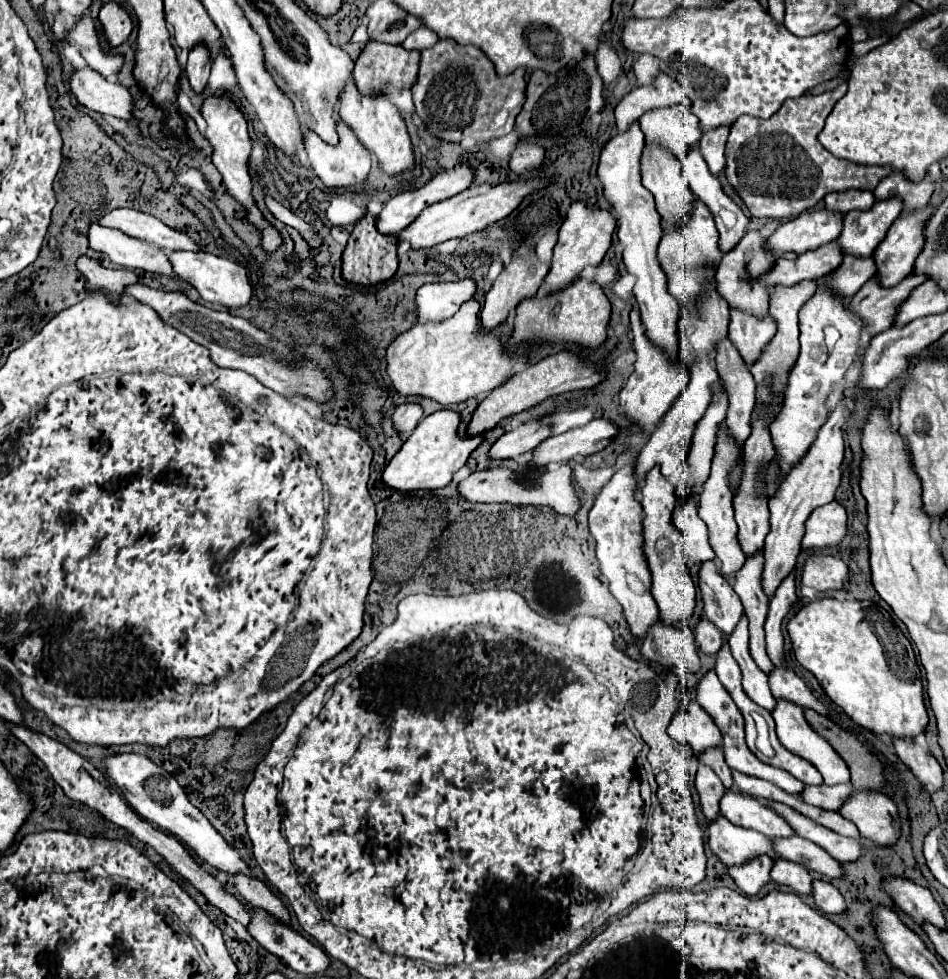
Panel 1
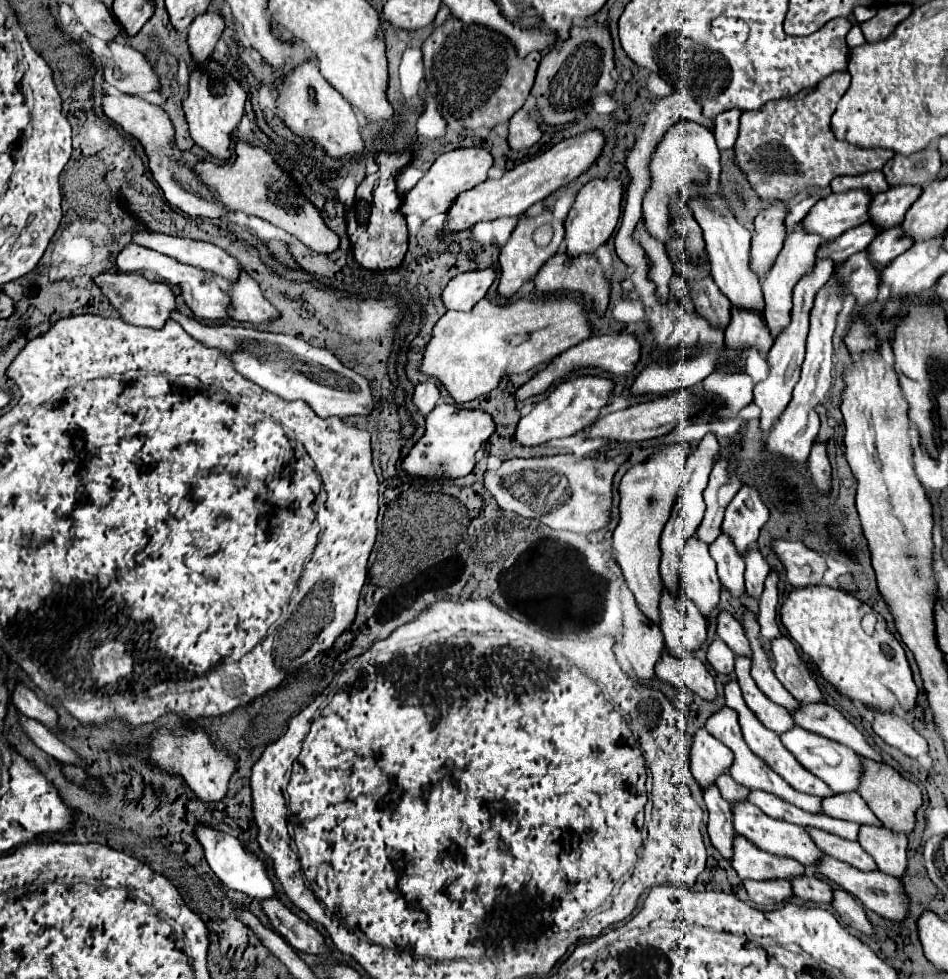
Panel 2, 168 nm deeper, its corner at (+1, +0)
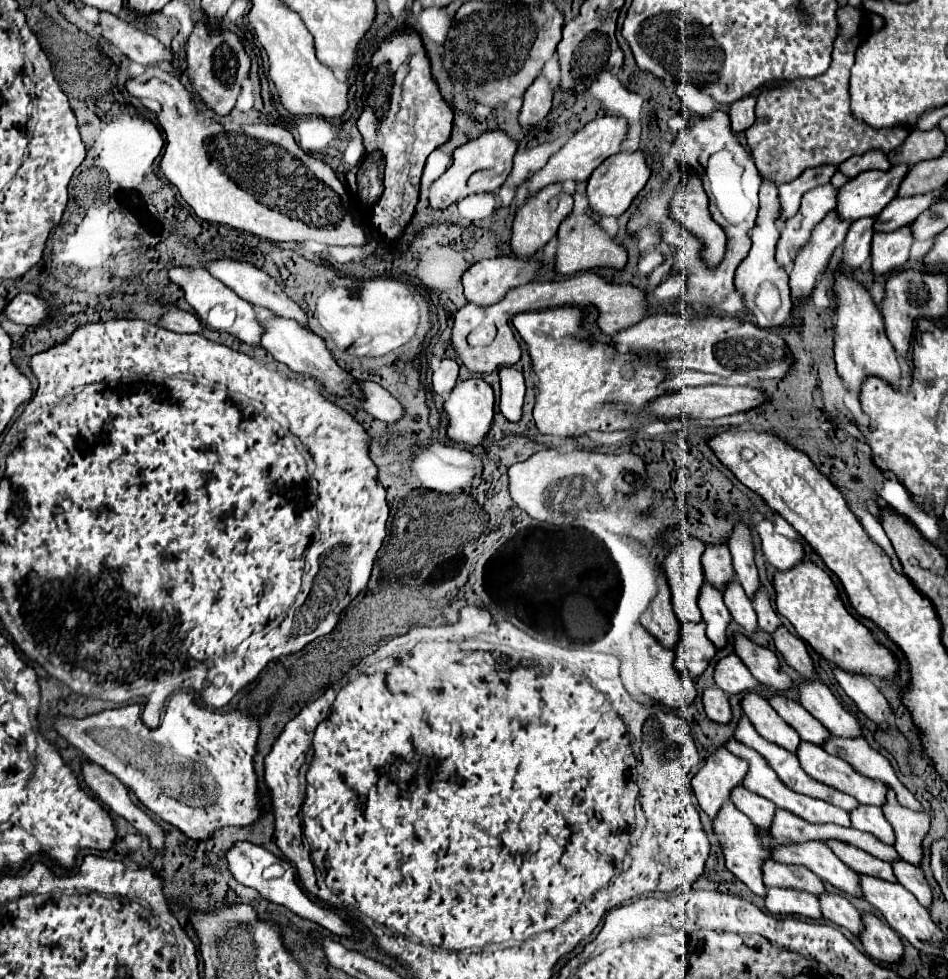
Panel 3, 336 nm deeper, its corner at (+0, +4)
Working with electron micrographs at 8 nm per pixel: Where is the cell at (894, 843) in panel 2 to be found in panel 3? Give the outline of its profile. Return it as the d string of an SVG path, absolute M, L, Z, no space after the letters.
M898 859L892 863L894 867L894 875L898 877L898 883L904 885L922 907L930 909L932 907L932 889L928 885L928 881L924 879L924 873L918 867L912 867L910 863Z

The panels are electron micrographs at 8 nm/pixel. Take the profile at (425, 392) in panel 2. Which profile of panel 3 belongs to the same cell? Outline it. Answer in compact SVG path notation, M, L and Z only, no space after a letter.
M450 357L442 359L440 365L438 365L438 369L432 375L432 387L434 387L434 391L438 395L448 395L454 389L456 381L458 381L458 371L460 371L460 365L458 365L456 359L450 359Z

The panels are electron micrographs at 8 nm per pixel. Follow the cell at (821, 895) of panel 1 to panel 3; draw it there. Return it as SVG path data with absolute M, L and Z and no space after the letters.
M862 915L862 921L866 925L862 935L862 945L866 953L884 963L898 963L904 957L904 945L898 933L874 915Z

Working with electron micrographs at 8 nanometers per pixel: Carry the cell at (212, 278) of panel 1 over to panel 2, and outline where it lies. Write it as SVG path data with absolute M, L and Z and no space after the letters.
M245 271L239 273L239 279L235 283L229 283L227 295L231 301L227 313L237 321L259 325L277 317L275 307L263 297L259 285Z

